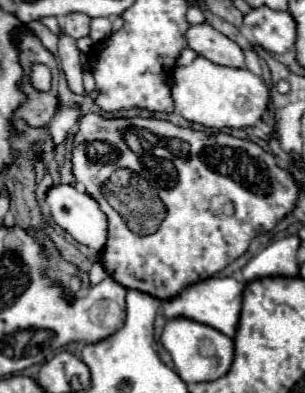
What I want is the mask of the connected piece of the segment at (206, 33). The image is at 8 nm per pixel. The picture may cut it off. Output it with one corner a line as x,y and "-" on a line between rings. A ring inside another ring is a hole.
209,23
191,25
185,31
187,45
199,53
201,57
227,67
245,67
243,65
243,51
237,43
227,39
223,33
215,31

